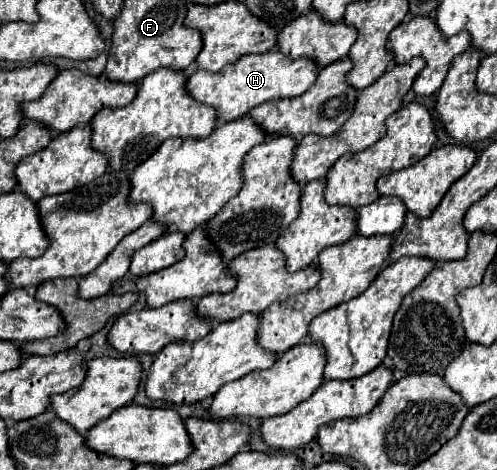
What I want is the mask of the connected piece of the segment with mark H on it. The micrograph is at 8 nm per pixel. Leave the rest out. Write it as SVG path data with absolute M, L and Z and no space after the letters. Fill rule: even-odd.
M272 49L260 55L242 55L236 63L224 67L224 71L218 73L196 71L188 77L186 91L194 101L214 107L216 119L220 123L228 123L244 117L252 107L260 103L302 95L316 81L316 75L318 67L312 61L308 59L292 61L286 55L280 55L280 51Z

